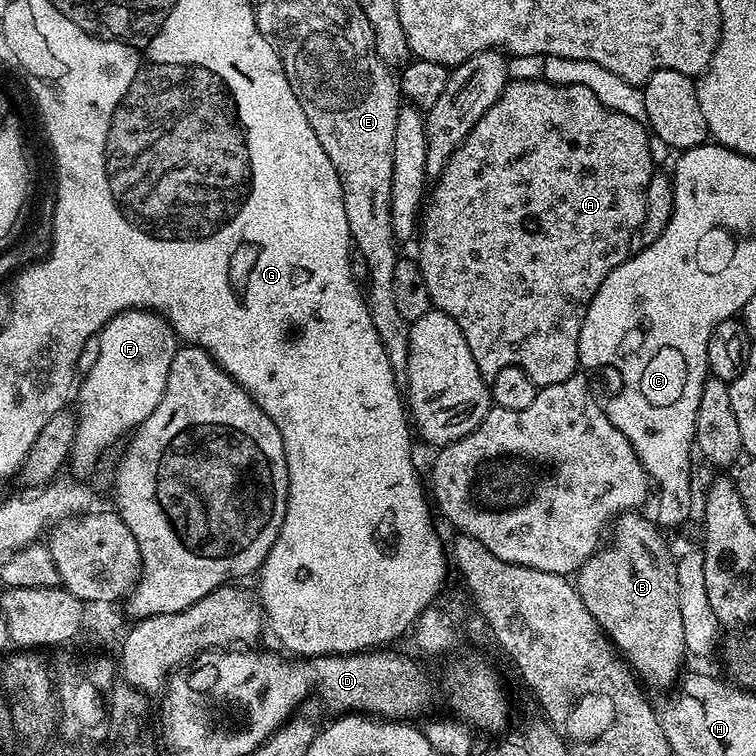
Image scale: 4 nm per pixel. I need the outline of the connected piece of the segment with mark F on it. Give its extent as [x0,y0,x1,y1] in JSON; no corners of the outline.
[70,308,178,472]

